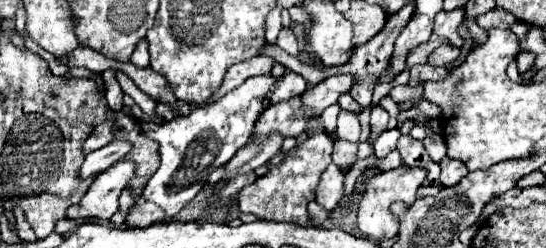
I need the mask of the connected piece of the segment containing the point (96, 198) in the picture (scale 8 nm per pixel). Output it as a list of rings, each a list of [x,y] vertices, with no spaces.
[[[121,161],[115,163],[109,171],[103,171],[81,197],[81,201],[67,209],[67,217],[111,219],[119,207],[119,193],[133,179],[133,169],[135,165],[131,161]]]

